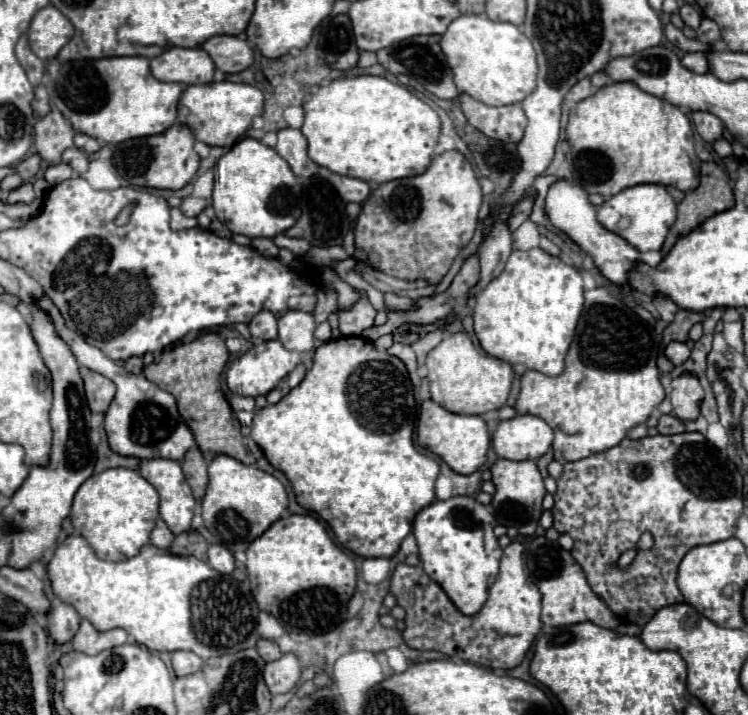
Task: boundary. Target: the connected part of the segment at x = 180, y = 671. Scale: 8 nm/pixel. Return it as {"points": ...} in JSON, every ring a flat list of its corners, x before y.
{"points":[[184,650,172,652,172,668,174,668,176,676,194,674,202,668,202,664,204,664,204,660,200,656,196,656,194,652,184,652]]}

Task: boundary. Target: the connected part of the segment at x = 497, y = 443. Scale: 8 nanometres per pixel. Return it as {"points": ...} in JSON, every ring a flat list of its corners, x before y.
{"points":[[514,416,502,420,494,432,492,444,500,458,538,460,554,440,552,428,538,416]]}

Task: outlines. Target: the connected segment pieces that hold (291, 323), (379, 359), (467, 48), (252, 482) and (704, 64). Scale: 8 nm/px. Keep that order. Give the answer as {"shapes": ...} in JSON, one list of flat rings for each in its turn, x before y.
{"shapes":[[[290,310,278,320,278,340,286,350,310,352,314,348,314,316,300,310]],[[342,336,342,338,330,340,316,348,312,368,306,372,304,380,294,390,290,390,290,394,286,394,278,404,256,410,250,436,264,450,268,462,286,474,286,478,290,480,290,484,294,488,298,504,310,512,316,512,320,518,324,518,330,524,338,544,352,550,358,556,364,556,364,558,390,558,398,552,400,542,410,534,412,520,418,514,418,510,422,510,422,506,428,506,436,498,434,482,440,474,440,466,436,460,420,454,414,448,412,432,414,432,414,394,412,394,412,382,410,382,404,362,400,358,388,354,386,350,378,350,370,340,366,340,362,336,354,336,354,338]],[[486,14,458,16,440,42,446,62,454,72,460,92,470,94,488,106,508,106,522,102,536,88,536,52,532,42,510,22,494,22]],[[220,454,208,466,208,476,210,482,202,500,204,526,230,552,244,552,250,542,264,534,268,526,276,522,288,508,288,496,282,482,252,464,248,466,232,456]],[[694,52,694,54,686,54,682,58,682,64,688,68,688,70,694,70,698,74,706,74,708,72,708,58,706,58,708,52]]]}

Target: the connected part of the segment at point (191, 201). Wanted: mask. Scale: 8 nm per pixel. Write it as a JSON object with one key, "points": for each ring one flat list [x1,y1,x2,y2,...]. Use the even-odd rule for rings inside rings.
{"points":[[188,196,188,198,182,198,180,210,182,210,182,214,186,214,186,216,198,216,206,206,208,206,208,200,200,200,200,198]]}

